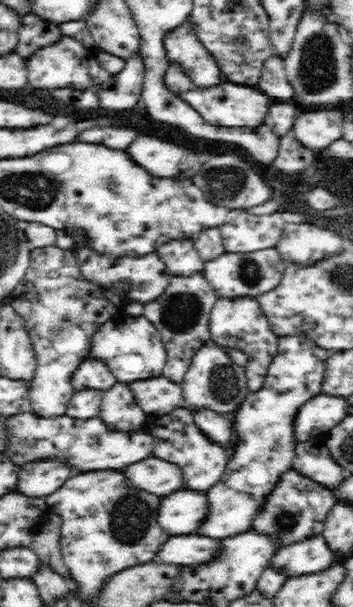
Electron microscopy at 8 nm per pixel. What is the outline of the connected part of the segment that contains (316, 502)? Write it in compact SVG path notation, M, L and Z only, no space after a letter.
M295 470L283 473L270 492L266 496L265 505L255 515L248 531L269 535L270 539L277 540L278 547L281 548L320 535L329 511L336 504L330 488L305 475L299 475Z

